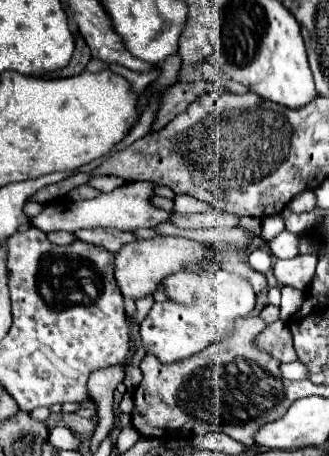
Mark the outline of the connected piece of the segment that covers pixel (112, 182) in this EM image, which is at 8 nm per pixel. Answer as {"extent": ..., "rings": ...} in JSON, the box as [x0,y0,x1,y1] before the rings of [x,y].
{"extent":[87,177,127,193],"rings":[[[93,177],[93,179],[87,181],[87,185],[99,189],[99,191],[103,191],[103,193],[109,193],[109,191],[117,189],[117,187],[121,187],[123,183],[127,183],[127,181],[121,179],[121,177]]]}

